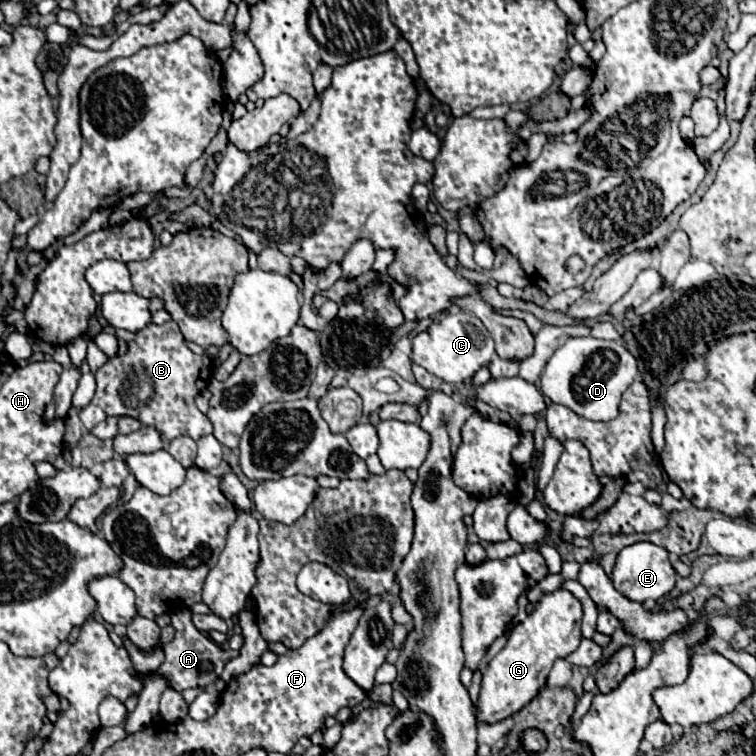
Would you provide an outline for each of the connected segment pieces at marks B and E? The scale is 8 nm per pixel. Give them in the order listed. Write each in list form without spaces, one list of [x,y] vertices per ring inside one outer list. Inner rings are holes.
[[[167,321],[163,325],[151,323],[135,333],[135,339],[129,341],[125,355],[109,359],[103,367],[99,367],[99,371],[95,373],[95,397],[87,407],[81,409],[79,417],[89,431],[107,417],[137,417],[143,424],[157,427],[165,449],[173,439],[181,435],[199,439],[203,435],[209,435],[213,431],[213,425],[209,425],[209,419],[197,409],[193,399],[197,397],[201,383],[207,383],[207,379],[211,377],[211,371],[211,357],[195,355],[185,344],[175,321]],[[153,399],[159,399],[161,405],[153,405]]]
[[[641,541],[641,543],[633,543],[621,549],[621,553],[617,555],[611,579],[613,579],[615,589],[621,595],[629,597],[631,601],[647,601],[647,599],[659,601],[675,587],[675,569],[671,567],[665,549],[649,541]]]

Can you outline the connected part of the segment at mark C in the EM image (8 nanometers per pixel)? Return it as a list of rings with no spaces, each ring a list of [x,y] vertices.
[[[465,311],[447,313],[447,317],[439,323],[433,323],[427,331],[421,331],[413,337],[413,351],[411,359],[425,367],[435,377],[443,379],[445,383],[459,385],[461,381],[469,381],[483,365],[487,365],[495,355],[493,339],[485,325],[477,317]]]

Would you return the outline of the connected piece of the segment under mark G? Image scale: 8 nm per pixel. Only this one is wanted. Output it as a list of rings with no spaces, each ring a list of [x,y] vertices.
[[[559,587],[553,593],[545,593],[533,613],[529,613],[509,635],[507,645],[491,659],[483,673],[481,693],[479,693],[479,719],[485,723],[497,723],[521,707],[525,707],[543,687],[555,659],[567,657],[577,649],[581,641],[581,601],[567,589]]]

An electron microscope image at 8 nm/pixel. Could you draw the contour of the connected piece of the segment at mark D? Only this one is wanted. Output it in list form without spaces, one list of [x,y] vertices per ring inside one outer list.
[[[577,337],[561,345],[541,375],[541,393],[557,405],[563,405],[591,421],[611,421],[619,413],[619,401],[625,389],[637,377],[637,359],[619,343],[595,337]]]

